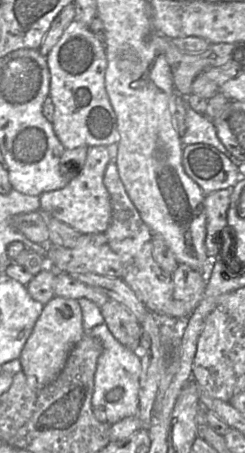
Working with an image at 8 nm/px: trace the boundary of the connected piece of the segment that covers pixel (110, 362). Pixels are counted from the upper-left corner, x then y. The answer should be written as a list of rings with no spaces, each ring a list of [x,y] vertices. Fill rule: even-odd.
[[[105,323],[99,324],[86,332],[90,336],[100,339],[103,351],[98,358],[94,375],[94,392],[92,395],[93,408],[104,407],[107,423],[113,425],[125,417],[137,416],[138,388],[141,374],[141,359],[138,353],[121,344],[110,332]],[[114,388],[121,388],[123,394],[118,401],[109,402],[106,394]]]

